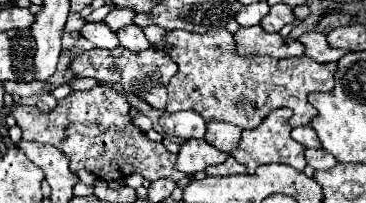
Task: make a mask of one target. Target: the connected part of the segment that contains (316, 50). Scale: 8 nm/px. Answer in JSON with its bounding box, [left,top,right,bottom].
[297,32,347,64]

